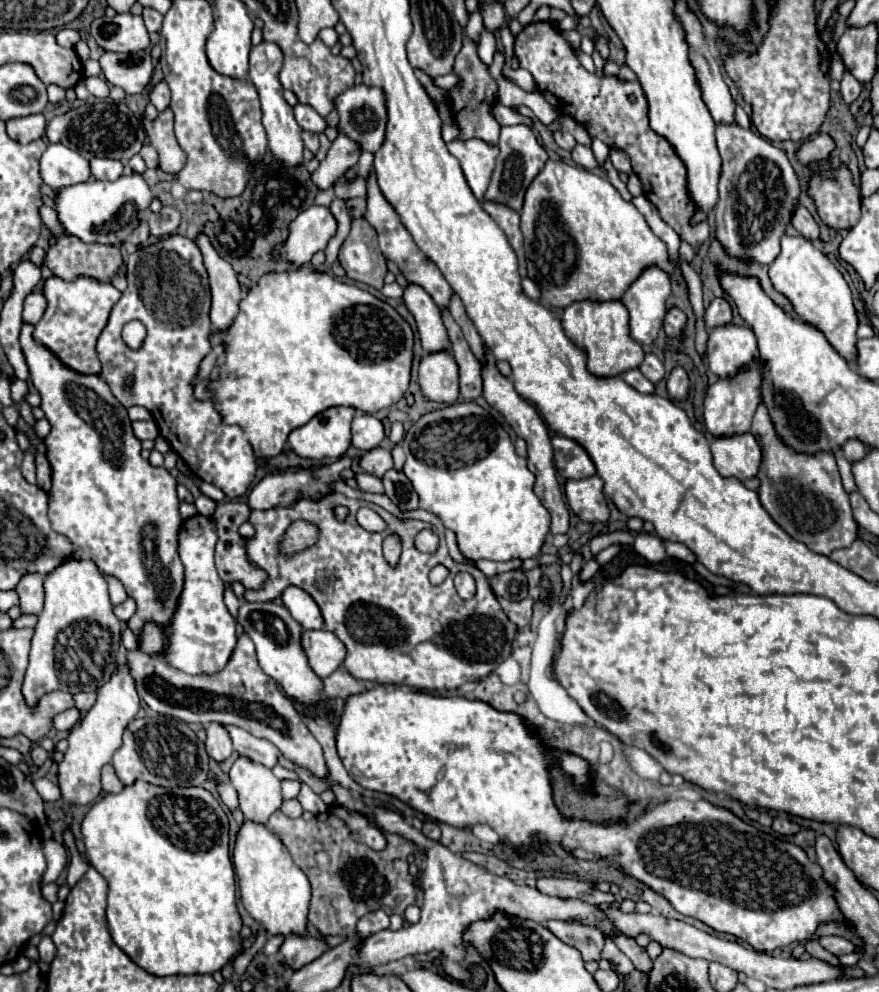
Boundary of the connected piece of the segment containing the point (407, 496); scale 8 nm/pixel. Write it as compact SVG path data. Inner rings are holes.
M389 470L389 472L385 474L385 478L383 478L383 486L385 486L385 494L391 498L393 504L399 506L401 512L419 508L419 504L417 504L417 494L415 494L413 486L409 484L409 478L407 478L403 472Z

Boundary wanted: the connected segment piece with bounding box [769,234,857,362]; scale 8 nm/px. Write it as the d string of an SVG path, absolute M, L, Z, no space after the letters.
M789 236L781 238L781 252L777 260L769 266L769 278L777 292L789 298L795 314L821 330L827 342L843 356L847 362L855 360L855 344L857 344L857 312L853 306L853 296L849 284L845 282L843 274L837 266L817 250L807 238L803 236Z

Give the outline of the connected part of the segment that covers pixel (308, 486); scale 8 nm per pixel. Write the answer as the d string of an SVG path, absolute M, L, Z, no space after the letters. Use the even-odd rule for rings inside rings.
M343 456L337 462L331 462L327 466L315 468L315 470L297 470L297 472L275 472L265 476L249 494L249 506L253 510L269 510L269 508L289 508L293 506L295 500L305 498L305 500L323 500L325 496L329 496L333 492L331 484L341 478L341 470L351 466L351 458Z

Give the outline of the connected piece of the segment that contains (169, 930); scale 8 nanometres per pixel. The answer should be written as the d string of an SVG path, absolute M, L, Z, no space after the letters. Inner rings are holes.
M135 782L133 786L125 786L119 794L105 794L99 802L91 806L83 820L83 842L87 848L87 860L91 866L107 880L109 884L109 898L107 898L107 922L113 942L143 970L147 970L153 976L189 976L189 974L213 974L221 970L231 958L235 958L241 952L241 928L243 920L237 910L237 896L235 896L235 870L231 864L231 852L229 852L229 822L223 806L207 792L205 788L161 788L153 786L149 782Z

